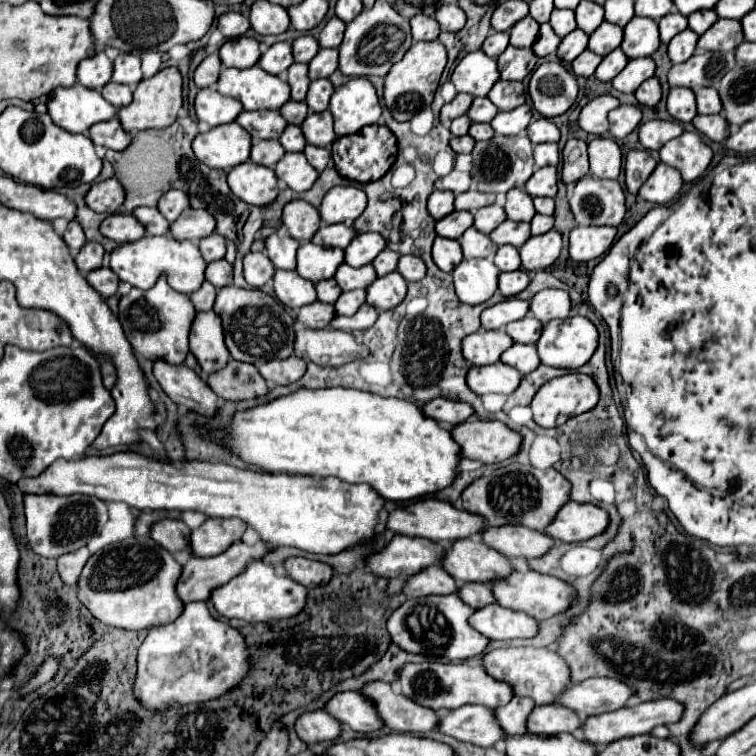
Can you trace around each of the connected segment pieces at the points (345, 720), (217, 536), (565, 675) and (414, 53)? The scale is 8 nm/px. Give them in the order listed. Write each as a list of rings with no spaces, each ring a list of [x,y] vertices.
[[[360,692],[336,694],[328,702],[326,712],[356,732],[374,732],[384,728],[384,722],[376,712],[376,704]]]
[[[208,518],[200,528],[192,530],[192,552],[194,556],[216,556],[230,544],[238,542],[246,530],[242,520]]]
[[[500,648],[492,650],[484,656],[484,668],[488,674],[496,676],[498,680],[510,682],[516,688],[516,694],[532,698],[538,706],[540,704],[556,704],[560,694],[570,686],[570,668],[566,660],[548,648]]]
[[[438,40],[416,42],[404,54],[404,58],[392,66],[392,70],[388,72],[386,82],[384,82],[384,104],[386,104],[386,108],[390,108],[392,116],[398,122],[410,120],[422,108],[432,104],[444,66],[446,66],[446,48]]]

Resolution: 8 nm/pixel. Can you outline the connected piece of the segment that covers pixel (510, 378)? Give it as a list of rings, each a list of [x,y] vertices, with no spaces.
[[[504,362],[488,364],[488,366],[472,366],[468,372],[468,386],[476,394],[512,394],[522,380],[522,374],[516,372],[514,366],[508,366]]]

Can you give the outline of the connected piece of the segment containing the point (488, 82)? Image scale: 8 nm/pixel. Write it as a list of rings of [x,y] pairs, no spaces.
[[[482,50],[464,56],[452,74],[456,90],[472,96],[486,96],[498,78],[500,72],[496,68],[496,60],[488,58]]]

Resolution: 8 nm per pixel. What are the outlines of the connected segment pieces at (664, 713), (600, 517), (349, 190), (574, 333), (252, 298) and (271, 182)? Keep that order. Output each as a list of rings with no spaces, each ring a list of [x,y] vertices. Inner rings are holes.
[[[660,698],[660,700],[650,700],[650,702],[630,706],[630,708],[620,708],[616,712],[606,712],[604,716],[590,716],[584,722],[582,730],[584,730],[584,738],[588,738],[588,742],[594,742],[598,750],[604,750],[606,744],[610,744],[614,740],[632,738],[638,734],[648,734],[656,726],[674,724],[682,718],[682,714],[684,714],[684,704],[680,704],[678,700],[672,700],[672,698]]]
[[[568,502],[556,516],[556,522],[552,522],[546,528],[546,534],[552,536],[558,542],[582,542],[582,540],[590,540],[598,534],[602,534],[610,524],[610,516],[606,510],[598,508],[596,504],[578,504],[578,502]]]
[[[336,186],[328,192],[320,204],[320,216],[324,224],[346,222],[352,224],[366,208],[366,194],[356,186]]]
[[[584,316],[552,320],[536,344],[546,366],[576,370],[584,366],[598,348],[598,330]]]
[[[224,286],[218,290],[214,310],[222,318],[226,344],[234,360],[260,366],[266,360],[282,360],[294,354],[294,318],[278,300],[264,294],[262,290]]]
[[[252,162],[238,164],[228,174],[228,184],[236,198],[252,206],[270,206],[278,198],[278,180],[272,168]]]

